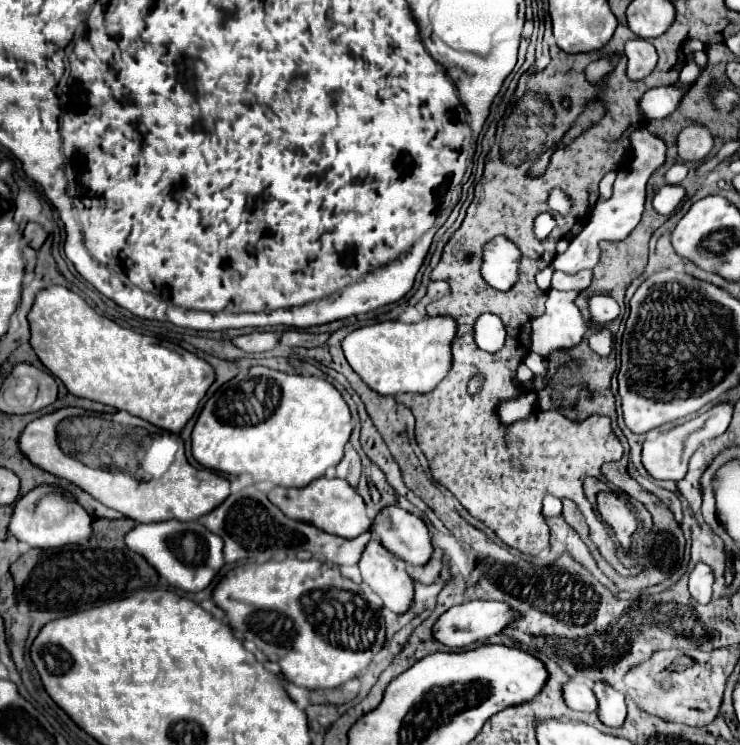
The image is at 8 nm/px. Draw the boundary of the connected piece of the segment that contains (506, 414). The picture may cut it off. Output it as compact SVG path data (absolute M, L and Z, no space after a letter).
M534 391L522 393L520 397L514 397L508 401L500 401L496 405L496 413L498 413L498 419L502 425L512 425L514 421L528 417L534 409L536 409L536 393Z

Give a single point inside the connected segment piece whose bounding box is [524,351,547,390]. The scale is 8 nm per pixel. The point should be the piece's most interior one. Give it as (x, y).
(533, 361)

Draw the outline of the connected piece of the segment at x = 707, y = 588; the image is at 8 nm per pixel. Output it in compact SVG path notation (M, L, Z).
M696 563L688 581L688 589L692 597L706 605L712 599L712 583L714 583L712 569L706 563Z

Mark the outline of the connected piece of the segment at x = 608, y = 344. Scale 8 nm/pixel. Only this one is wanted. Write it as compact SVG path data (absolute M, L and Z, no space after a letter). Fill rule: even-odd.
M607 328L597 331L591 339L589 345L593 351L600 356L608 356L612 351L613 334Z

